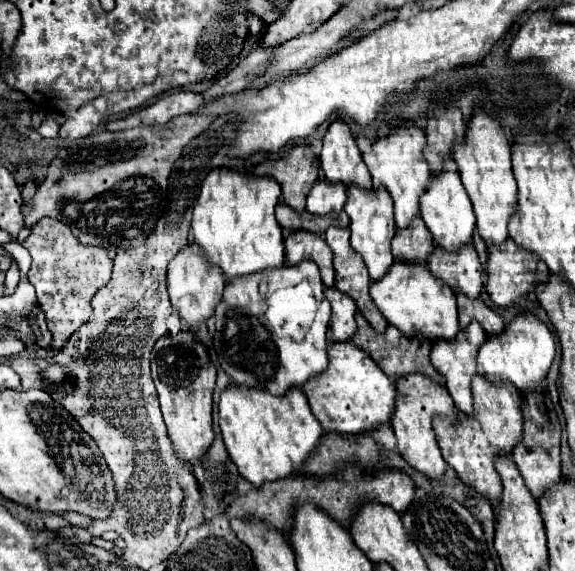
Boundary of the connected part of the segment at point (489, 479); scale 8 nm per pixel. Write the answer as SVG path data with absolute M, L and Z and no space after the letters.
M482 376L474 378L472 394L476 412L474 418L468 418L464 414L458 414L458 422L436 418L434 430L442 456L456 470L458 478L466 486L474 488L478 494L488 498L492 506L498 506L502 496L502 484L494 468L494 462L500 456L510 456L518 446L518 442L522 440L522 426L524 426L522 394L518 394L518 390L514 390L514 386L510 386L508 382L490 384Z

